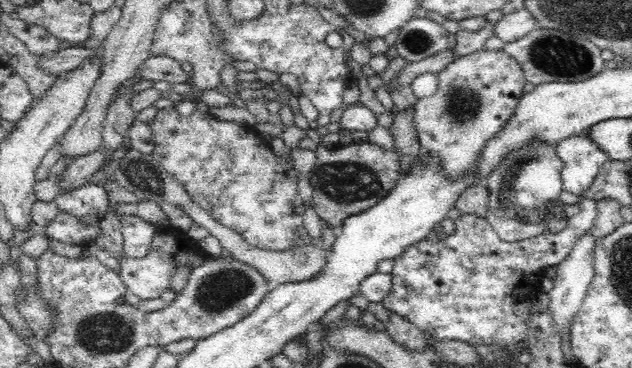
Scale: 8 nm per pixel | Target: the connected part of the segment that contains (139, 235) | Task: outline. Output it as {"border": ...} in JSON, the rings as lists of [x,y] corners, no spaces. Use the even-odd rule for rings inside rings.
{"border":[[[133,214],[120,216],[120,221],[122,221],[120,232],[123,236],[123,251],[130,258],[142,258],[151,249],[151,242],[158,228]]]}

